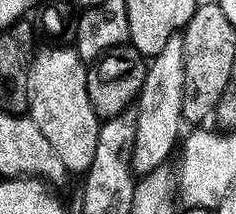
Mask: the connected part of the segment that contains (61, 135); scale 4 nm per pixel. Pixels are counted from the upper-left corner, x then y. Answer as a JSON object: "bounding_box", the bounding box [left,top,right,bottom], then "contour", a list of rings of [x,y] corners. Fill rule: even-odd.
{"bounding_box":[29,45,101,175],"contour":[[[70,45],[67,46],[51,46],[48,50],[40,49],[33,59],[31,67],[31,87],[29,88],[29,116],[37,124],[37,128],[41,128],[41,133],[44,134],[45,140],[49,140],[49,144],[53,144],[53,152],[57,152],[57,156],[61,156],[61,162],[65,164],[65,168],[72,174],[82,175],[86,172],[90,165],[93,164],[94,153],[97,149],[98,132],[101,125],[101,120],[93,112],[93,104],[89,104],[89,88],[87,87],[87,67],[88,63],[81,60],[81,56]]]}

